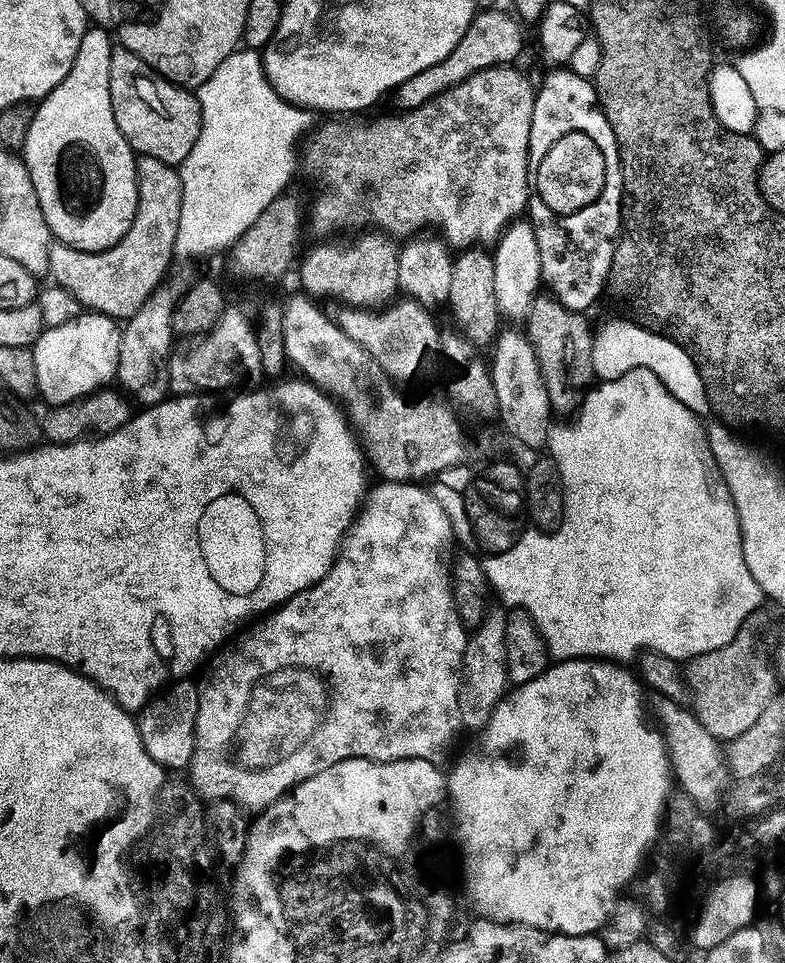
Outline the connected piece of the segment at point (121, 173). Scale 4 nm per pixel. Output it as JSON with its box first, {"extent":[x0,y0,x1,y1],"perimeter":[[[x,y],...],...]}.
{"extent":[22,26,139,252],"perimeter":[[[100,26],[89,27],[82,38],[82,50],[70,74],[35,109],[33,124],[22,149],[22,159],[34,182],[46,226],[59,243],[76,248],[79,252],[104,252],[118,246],[134,226],[138,214],[139,178],[136,176],[138,154],[126,142],[114,118],[110,94],[110,62],[114,40]]]}

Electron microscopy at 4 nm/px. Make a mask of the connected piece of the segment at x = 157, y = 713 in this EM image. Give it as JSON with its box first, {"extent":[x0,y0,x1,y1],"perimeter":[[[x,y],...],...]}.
{"extent":[138,679,200,770],"perimeter":[[[191,679],[173,682],[163,689],[159,694],[148,701],[148,705],[138,714],[140,726],[140,737],[142,746],[146,746],[146,754],[154,758],[165,770],[172,768],[191,769],[194,750],[196,749],[196,723],[198,722],[198,702],[200,701],[200,690]]]}

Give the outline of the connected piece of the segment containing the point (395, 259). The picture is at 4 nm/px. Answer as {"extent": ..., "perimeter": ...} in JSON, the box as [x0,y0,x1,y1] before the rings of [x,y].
{"extent":[300,234,401,310],"perimeter":[[[387,234],[372,235],[376,236],[362,237],[353,248],[314,249],[300,268],[303,291],[312,298],[325,296],[328,300],[341,300],[344,306],[363,310],[380,310],[393,301],[395,294],[401,291],[401,249],[396,246],[397,241]]]}

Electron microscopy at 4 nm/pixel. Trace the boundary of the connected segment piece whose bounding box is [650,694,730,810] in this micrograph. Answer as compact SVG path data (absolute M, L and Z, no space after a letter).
M653 695L650 700L650 712L666 741L668 759L672 761L679 787L692 795L701 810L714 807L716 800L723 801L730 784L730 773L726 767L726 756L722 751L721 741L715 740L710 730L706 730L706 726L698 722L694 712L681 703L671 701L670 698Z

